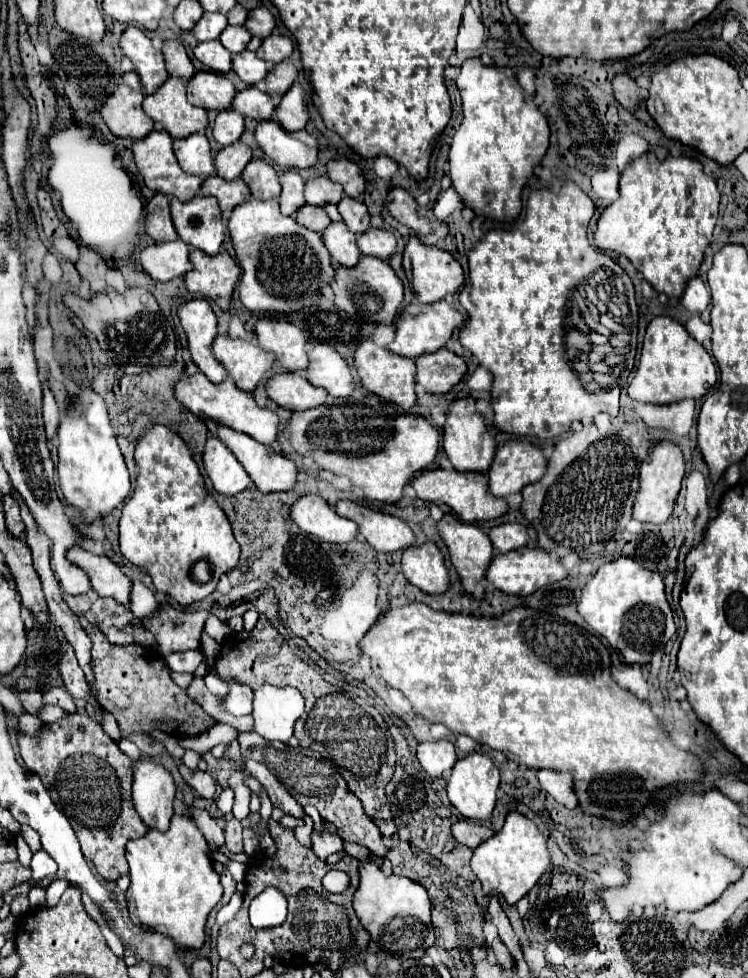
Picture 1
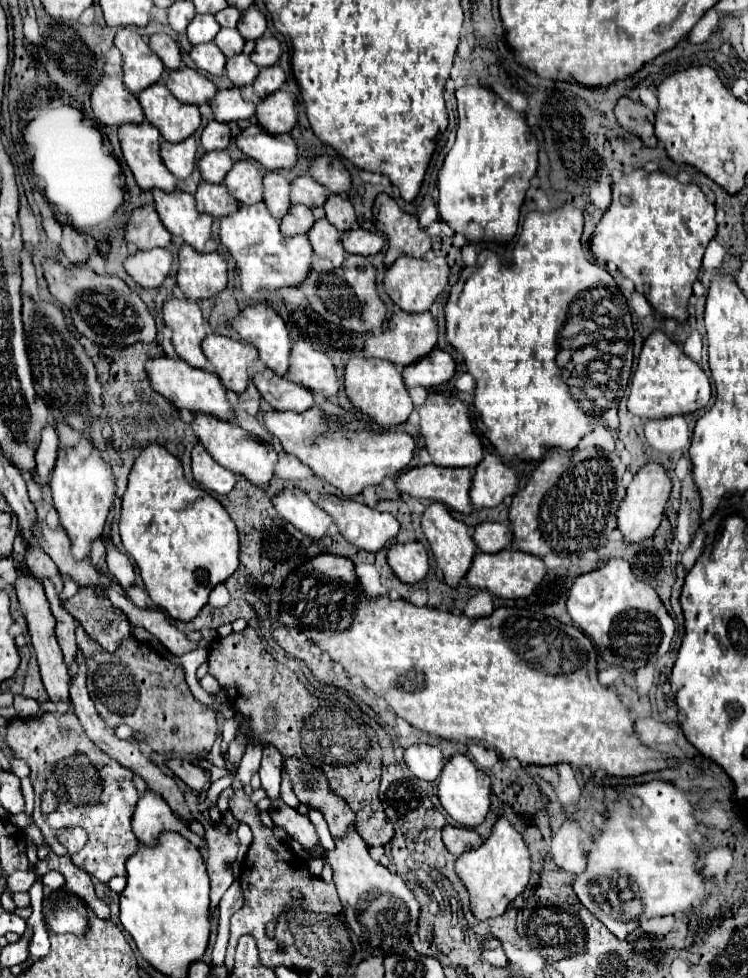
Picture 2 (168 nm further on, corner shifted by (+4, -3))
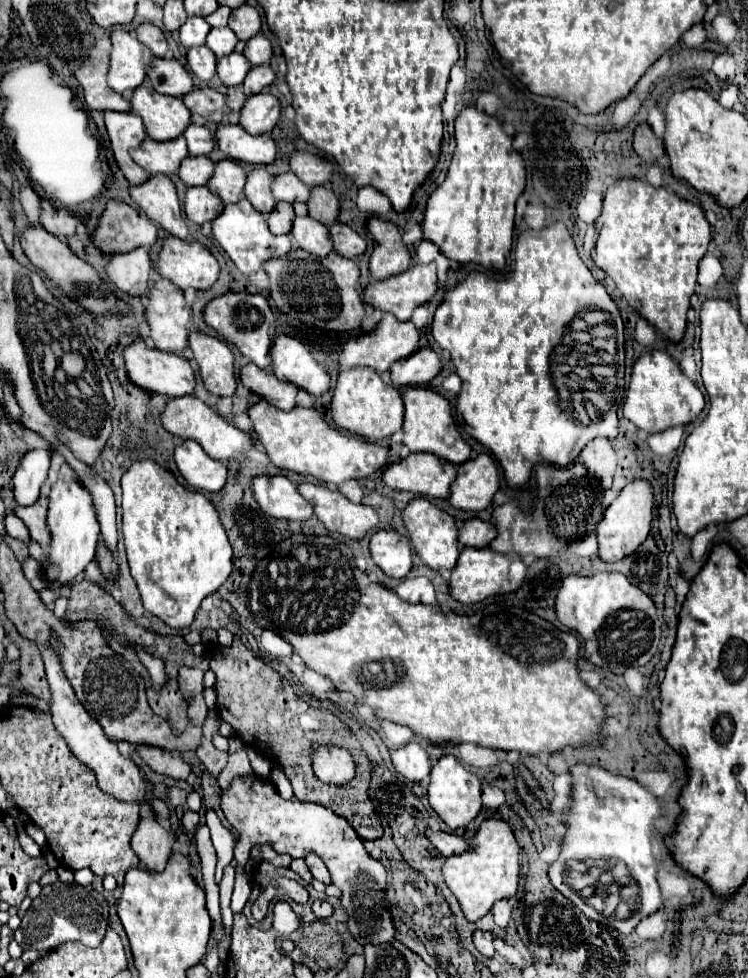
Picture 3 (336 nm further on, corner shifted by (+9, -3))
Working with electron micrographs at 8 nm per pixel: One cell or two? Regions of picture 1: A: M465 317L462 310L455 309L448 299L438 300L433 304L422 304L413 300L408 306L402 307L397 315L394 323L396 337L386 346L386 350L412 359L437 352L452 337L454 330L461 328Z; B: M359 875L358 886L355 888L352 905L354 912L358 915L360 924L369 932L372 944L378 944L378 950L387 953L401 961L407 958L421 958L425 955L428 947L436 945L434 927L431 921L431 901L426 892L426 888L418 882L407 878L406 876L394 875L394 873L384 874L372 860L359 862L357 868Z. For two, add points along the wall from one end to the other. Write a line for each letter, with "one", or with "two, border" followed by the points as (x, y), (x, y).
A: one
B: one

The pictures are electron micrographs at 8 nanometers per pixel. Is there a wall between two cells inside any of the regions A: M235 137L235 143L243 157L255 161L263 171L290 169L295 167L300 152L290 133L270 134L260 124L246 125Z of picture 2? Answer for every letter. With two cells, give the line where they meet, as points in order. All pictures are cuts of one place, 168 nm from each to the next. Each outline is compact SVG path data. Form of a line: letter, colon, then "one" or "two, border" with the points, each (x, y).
A: one

